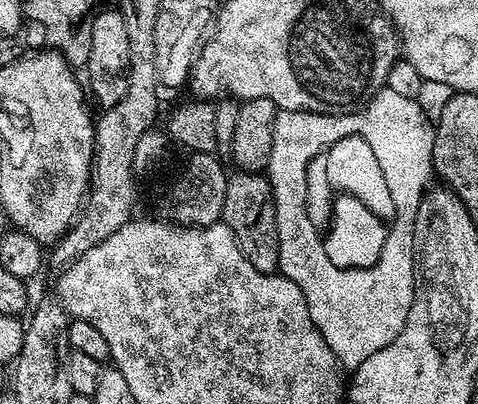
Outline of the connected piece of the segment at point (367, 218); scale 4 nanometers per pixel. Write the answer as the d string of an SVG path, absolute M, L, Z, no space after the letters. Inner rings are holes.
M369 103L361 111L355 111L352 115L315 115L309 111L280 111L274 121L274 147L288 147L288 149L270 149L270 161L266 172L268 181L272 185L272 192L276 198L276 224L278 225L278 241L280 242L279 274L285 275L290 281L302 289L302 293L308 302L310 317L314 325L322 333L326 345L336 354L336 362L344 369L355 369L366 357L378 353L378 349L386 349L390 341L402 333L406 325L408 310L414 297L416 288L416 265L414 262L414 221L418 213L418 205L423 201L426 188L429 186L428 178L433 178L432 170L432 137L434 123L431 118L425 123L414 121L414 133L398 133L398 123L392 121L386 115L376 115L374 109L370 109ZM340 135L358 135L370 143L370 147L376 151L378 159L376 165L382 173L384 185L390 191L390 199L398 205L398 221L394 223L392 231L386 229L386 224L379 219L374 221L374 209L370 205L356 211L344 211L344 201L356 200L356 193L350 189L340 187L334 191L334 187L326 185L326 227L322 233L314 236L314 243L320 247L292 247L292 223L297 223L300 229L310 226L304 210L310 205L310 193L306 187L306 165L314 165L316 161L322 161L326 143L338 139Z

